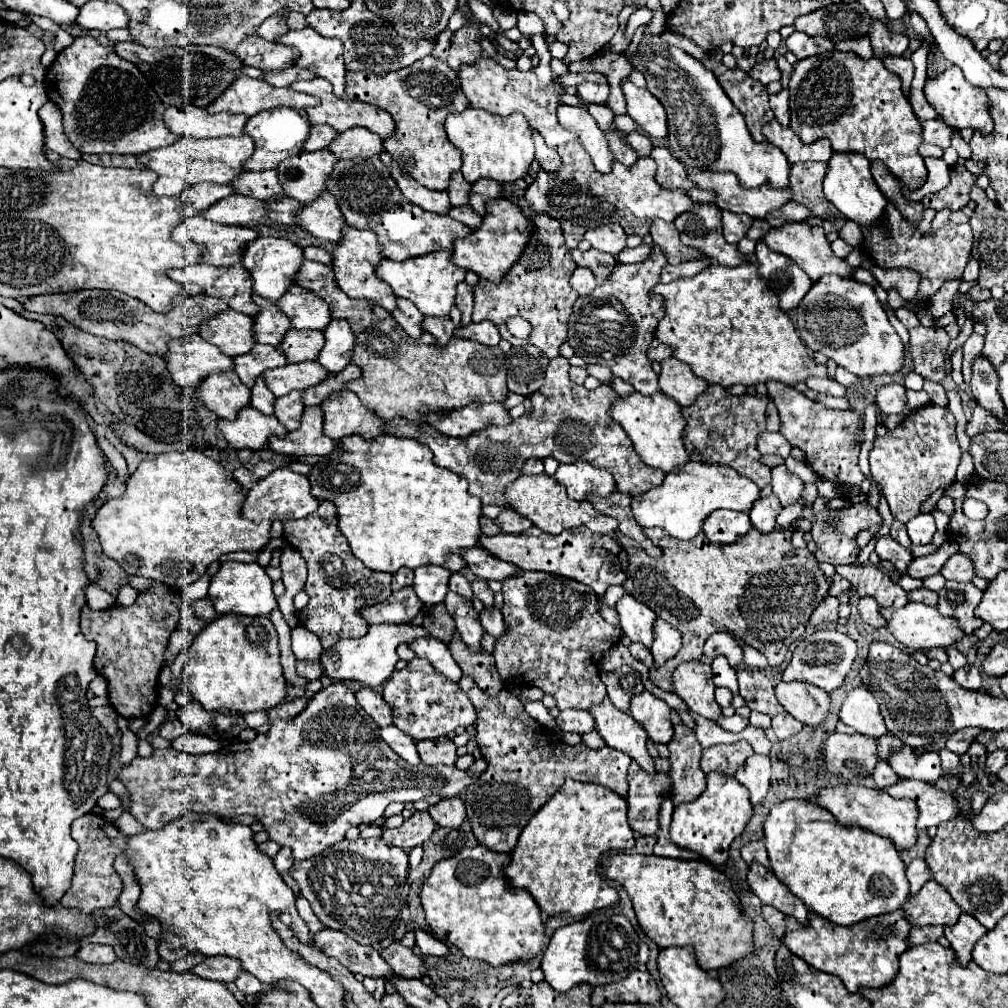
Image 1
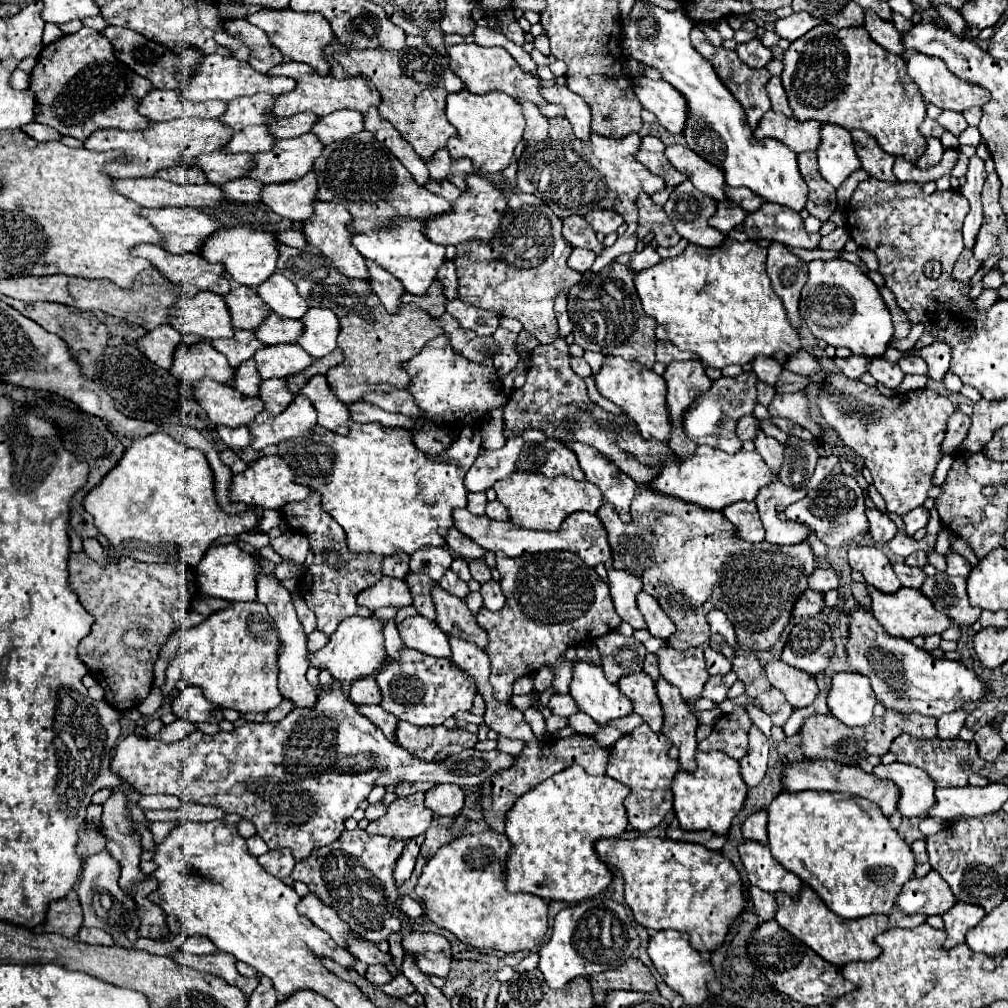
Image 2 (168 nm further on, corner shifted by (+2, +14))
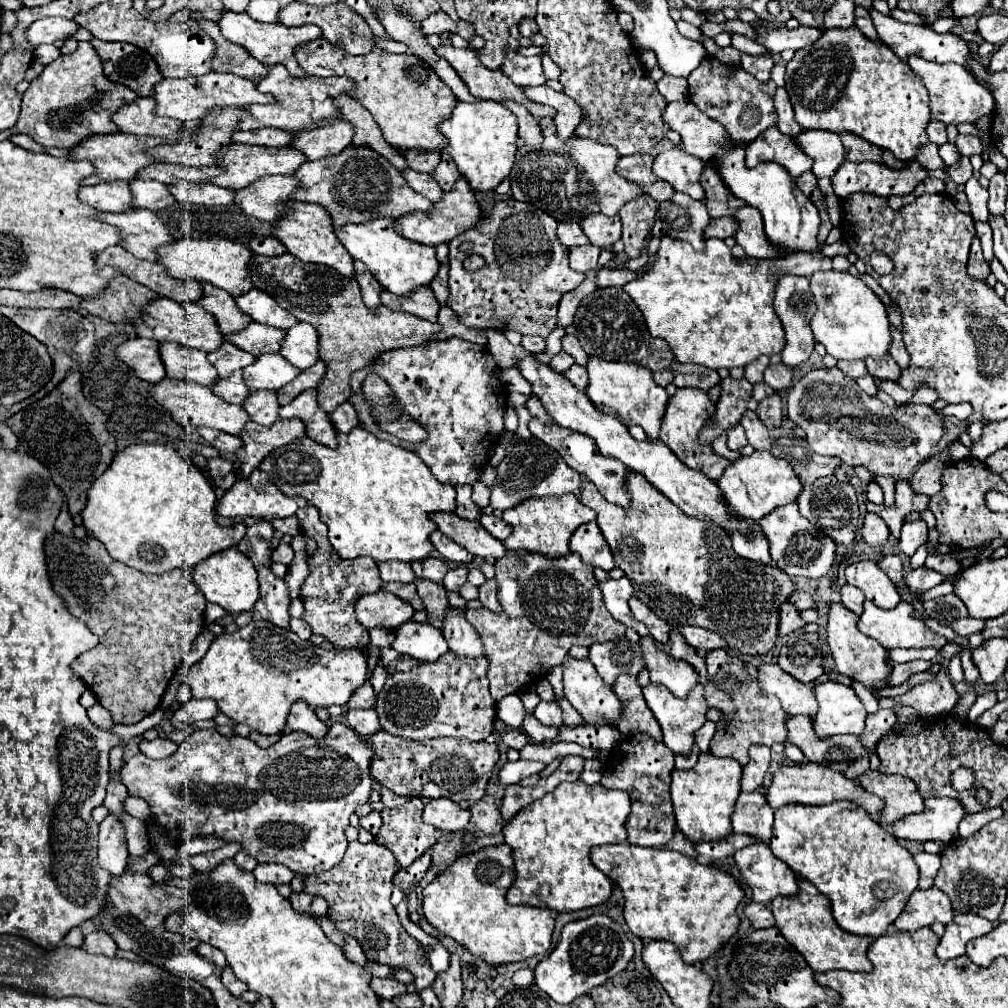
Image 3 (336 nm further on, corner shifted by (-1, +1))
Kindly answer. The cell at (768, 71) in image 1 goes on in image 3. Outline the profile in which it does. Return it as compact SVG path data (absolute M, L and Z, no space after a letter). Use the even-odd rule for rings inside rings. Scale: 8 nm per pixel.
M742 54L742 68L756 76L760 82L770 80L770 70L774 66L774 60L770 54L760 54L760 56L750 56Z

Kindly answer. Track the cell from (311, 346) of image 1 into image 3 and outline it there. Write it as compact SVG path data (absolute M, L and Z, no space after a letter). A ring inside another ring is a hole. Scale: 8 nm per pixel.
M250 322L244 330L224 336L224 340L232 342L240 350L246 350L254 356L260 356L264 352L278 352L282 338L284 338L282 330L276 330L272 326L264 326L258 322Z

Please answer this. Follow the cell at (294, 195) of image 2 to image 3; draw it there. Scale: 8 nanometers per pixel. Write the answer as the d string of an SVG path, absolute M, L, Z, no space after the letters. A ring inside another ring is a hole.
M292 176L260 178L260 182L252 182L252 186L248 186L248 190L234 190L236 192L234 204L242 212L246 212L258 220L274 222L276 218L280 218L280 212L284 212L282 202L290 200L290 192L298 186L300 184Z

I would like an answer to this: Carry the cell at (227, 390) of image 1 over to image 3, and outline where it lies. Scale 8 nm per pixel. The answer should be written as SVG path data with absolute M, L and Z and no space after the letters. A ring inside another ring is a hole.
M160 342L160 358L164 358L168 378L182 378L202 386L212 386L218 380L216 368L206 360L206 352L202 350L192 350L176 342Z

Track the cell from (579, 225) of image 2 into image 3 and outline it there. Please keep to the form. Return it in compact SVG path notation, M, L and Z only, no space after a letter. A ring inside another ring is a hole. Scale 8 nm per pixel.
M560 222L558 224L558 238L566 246L580 246L580 244L590 244L588 238L584 238L584 232L580 230L578 222Z

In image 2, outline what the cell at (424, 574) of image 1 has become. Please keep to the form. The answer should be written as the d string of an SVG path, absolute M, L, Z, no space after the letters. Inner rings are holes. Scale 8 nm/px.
M423 547L411 555L411 571L425 573L433 581L439 581L451 563L453 557L447 547Z

